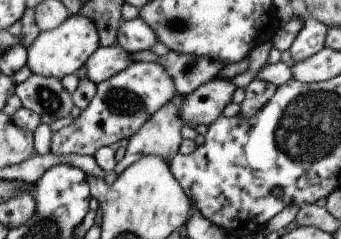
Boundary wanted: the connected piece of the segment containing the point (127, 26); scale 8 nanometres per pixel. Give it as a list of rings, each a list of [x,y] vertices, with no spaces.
[[[140,17],[127,21],[121,20],[116,30],[115,43],[131,54],[144,49],[149,50],[157,41],[156,34]]]

